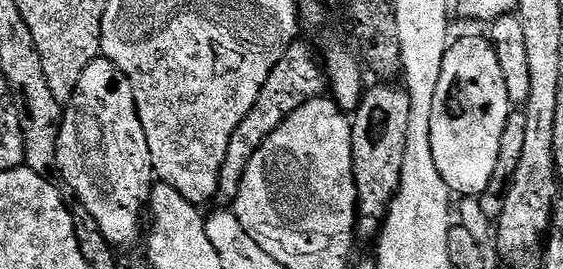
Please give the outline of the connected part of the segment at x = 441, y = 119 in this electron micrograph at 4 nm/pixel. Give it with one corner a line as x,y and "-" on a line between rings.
469,35
466,39
450,42
447,57
443,57
443,74
439,77
439,89
435,89
435,109
431,117
431,153
435,153
435,165
443,173
450,192
478,197
487,189
495,173
500,153
500,138
511,114
511,100
499,67
499,57
488,38

